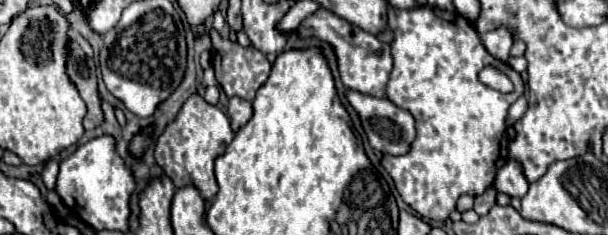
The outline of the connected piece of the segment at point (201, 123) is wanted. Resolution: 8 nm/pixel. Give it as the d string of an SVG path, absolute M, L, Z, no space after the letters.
M193 95L181 107L175 121L167 125L165 133L159 137L155 145L155 161L163 167L163 171L173 181L175 187L183 187L191 183L201 191L201 197L205 201L211 201L217 195L213 163L219 155L225 153L231 139L233 139L233 129L229 125L229 117L221 113L217 107L209 105L203 97Z

